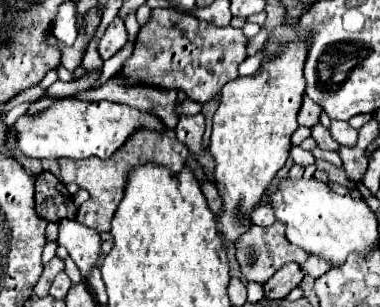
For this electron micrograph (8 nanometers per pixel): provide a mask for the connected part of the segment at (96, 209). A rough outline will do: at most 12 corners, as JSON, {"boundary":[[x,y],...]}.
{"boundary":[[138,130],[108,160],[60,160],[64,184],[90,192],[78,222],[110,232],[128,172],[154,162],[182,172],[174,130]]}

